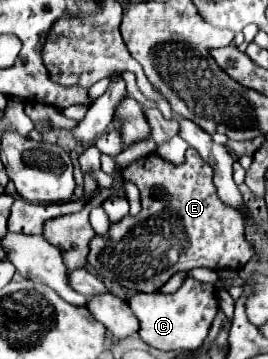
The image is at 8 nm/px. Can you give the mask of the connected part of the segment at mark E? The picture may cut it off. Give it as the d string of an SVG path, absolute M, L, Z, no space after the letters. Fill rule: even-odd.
M195 148L187 150L187 160L181 166L173 166L159 156L145 156L129 164L125 172L127 180L141 192L143 210L137 216L125 216L121 222L111 224L105 236L95 236L95 240L91 240L87 260L97 276L137 292L155 292L181 270L191 270L197 266L211 270L241 270L243 264L247 264L251 258L251 248L245 242L245 216L219 200L213 186L213 168L199 156L199 152L195 152Z

